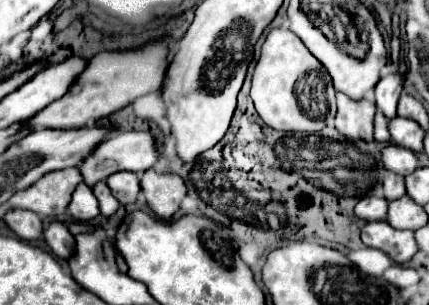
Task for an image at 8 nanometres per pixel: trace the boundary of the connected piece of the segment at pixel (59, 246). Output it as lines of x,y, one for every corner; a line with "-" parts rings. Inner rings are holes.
51,220
43,230
43,238
45,238
47,246
51,248
51,252
55,252
55,256
69,258
73,254
75,238
73,238
73,234
67,230
67,226
63,222

